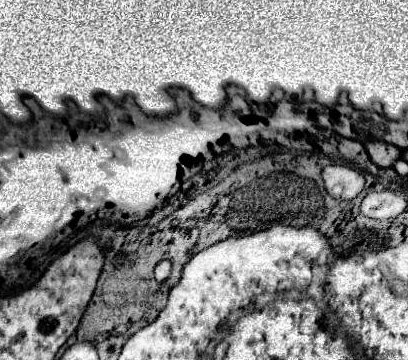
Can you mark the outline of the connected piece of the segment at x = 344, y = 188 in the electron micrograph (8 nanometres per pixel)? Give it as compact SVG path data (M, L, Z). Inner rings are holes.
M326 166L322 170L326 192L336 200L352 200L364 190L364 176L348 166Z

